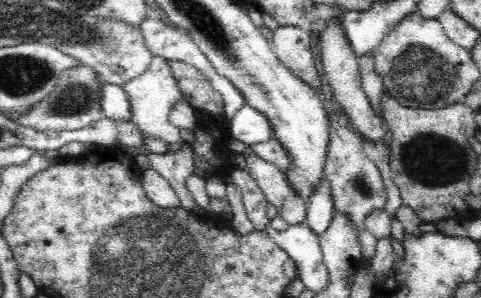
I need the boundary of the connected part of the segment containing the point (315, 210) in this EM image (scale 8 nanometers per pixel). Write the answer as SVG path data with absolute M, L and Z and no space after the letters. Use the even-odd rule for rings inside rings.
M321 179L319 187L307 201L306 222L310 230L321 237L334 217L334 203L329 182Z

